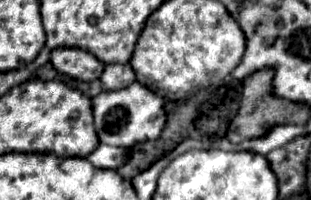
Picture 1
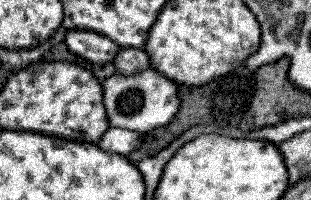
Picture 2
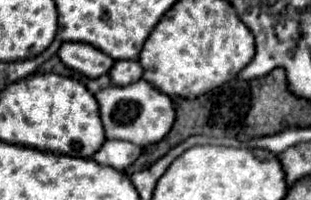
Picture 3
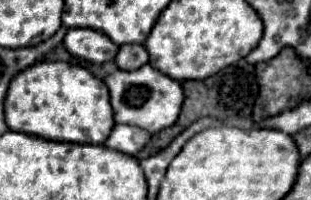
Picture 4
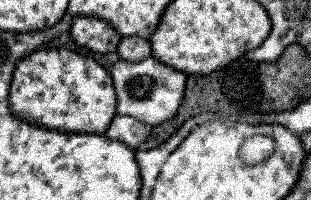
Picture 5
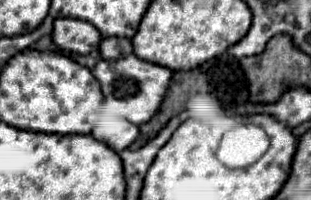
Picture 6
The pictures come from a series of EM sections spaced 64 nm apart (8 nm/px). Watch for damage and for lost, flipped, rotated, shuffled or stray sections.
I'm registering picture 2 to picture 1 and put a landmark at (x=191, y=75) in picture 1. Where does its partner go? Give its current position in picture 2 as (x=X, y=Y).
(x=204, y=65)

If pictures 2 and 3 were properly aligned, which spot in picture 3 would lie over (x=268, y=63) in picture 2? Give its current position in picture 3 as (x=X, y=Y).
(x=262, y=78)

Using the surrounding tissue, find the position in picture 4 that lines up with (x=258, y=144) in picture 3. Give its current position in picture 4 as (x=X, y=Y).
(x=265, y=129)

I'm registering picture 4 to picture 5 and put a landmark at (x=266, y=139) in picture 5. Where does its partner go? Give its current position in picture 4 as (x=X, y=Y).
(x=268, y=137)

